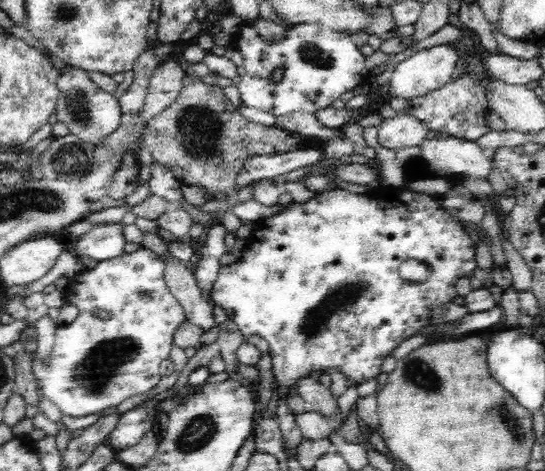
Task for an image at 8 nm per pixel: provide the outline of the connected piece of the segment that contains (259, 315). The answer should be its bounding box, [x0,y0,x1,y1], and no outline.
[212,186,478,454]

